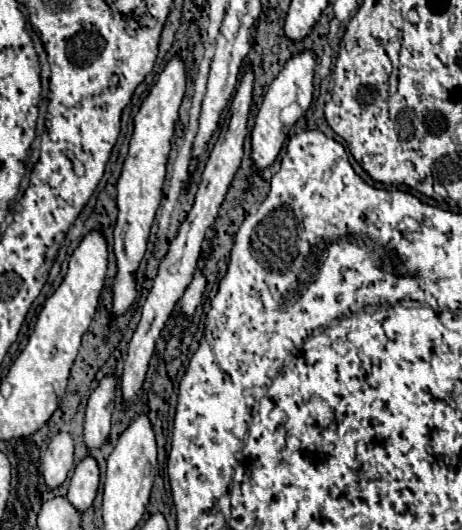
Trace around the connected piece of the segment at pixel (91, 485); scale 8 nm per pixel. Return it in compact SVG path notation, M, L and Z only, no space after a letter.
M86 457L76 465L76 471L70 479L70 489L68 489L68 501L80 511L88 511L96 499L98 491L98 465L92 457Z

